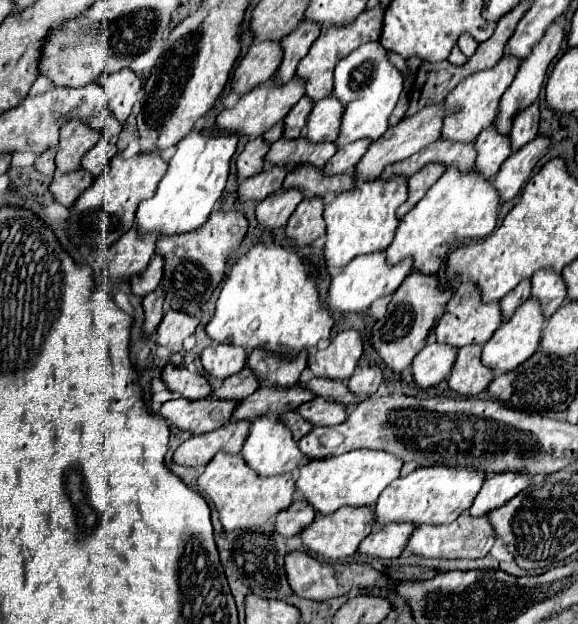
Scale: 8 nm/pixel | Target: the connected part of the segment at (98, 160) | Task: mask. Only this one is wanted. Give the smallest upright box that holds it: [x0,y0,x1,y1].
[81,137,117,177]

